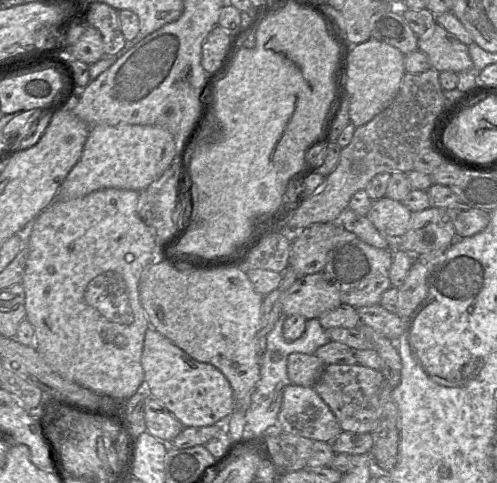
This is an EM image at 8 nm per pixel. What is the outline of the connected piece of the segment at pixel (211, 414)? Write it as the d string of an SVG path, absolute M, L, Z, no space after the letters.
M149 322L149 329L146 331L146 335L144 339L143 352L141 356L141 364L144 370L146 393L157 398L166 407L166 409L169 412L171 412L182 423L184 427L201 427L201 426L210 426L215 423L225 423L235 409L234 393L230 386L229 381L223 375L223 373L219 371L215 366L209 363L199 362L191 358L186 352L184 352L182 349L176 346L172 341L164 337L162 334L156 331L153 327L150 327L150 322Z

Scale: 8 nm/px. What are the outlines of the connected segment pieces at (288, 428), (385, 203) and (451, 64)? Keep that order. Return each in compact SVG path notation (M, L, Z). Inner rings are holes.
M293 383L283 390L276 430L322 442L342 432L335 415L314 388Z
M384 196L372 201L366 216L382 235L392 241L393 251L400 248L400 239L408 230L412 211L402 202Z
M438 23L418 38L418 50L427 55L431 68L438 72L474 70L468 46Z

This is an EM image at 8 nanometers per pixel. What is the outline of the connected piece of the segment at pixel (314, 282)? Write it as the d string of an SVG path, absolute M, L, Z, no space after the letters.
M323 272L298 278L281 294L282 314L301 315L307 320L317 318L342 304L335 285Z

